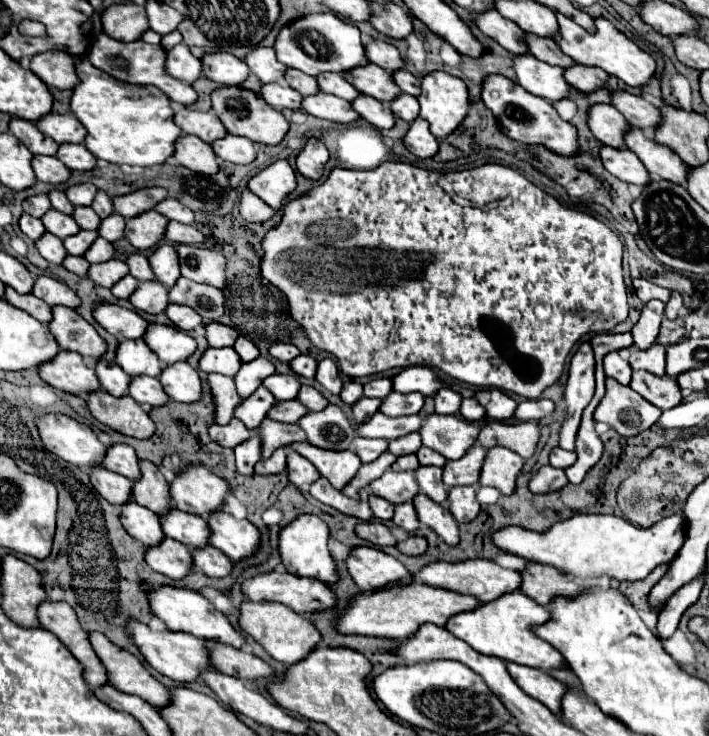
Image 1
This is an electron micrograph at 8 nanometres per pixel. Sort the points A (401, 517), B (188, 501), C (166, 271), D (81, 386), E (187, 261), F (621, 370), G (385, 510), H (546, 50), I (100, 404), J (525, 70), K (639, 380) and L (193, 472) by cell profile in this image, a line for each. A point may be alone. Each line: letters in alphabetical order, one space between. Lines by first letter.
A
B L
C
D
E
F
G
H
I
J
K

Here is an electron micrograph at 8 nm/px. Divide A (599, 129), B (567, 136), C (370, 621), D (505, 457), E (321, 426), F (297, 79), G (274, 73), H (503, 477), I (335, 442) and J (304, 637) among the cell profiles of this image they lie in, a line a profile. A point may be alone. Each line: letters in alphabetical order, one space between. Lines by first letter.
A
B
C
D H
E I
F
G
J

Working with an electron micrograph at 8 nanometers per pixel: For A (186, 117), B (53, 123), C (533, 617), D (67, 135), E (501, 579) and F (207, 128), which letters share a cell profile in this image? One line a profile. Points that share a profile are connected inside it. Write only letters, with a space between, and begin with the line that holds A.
A F
B D
C
E

